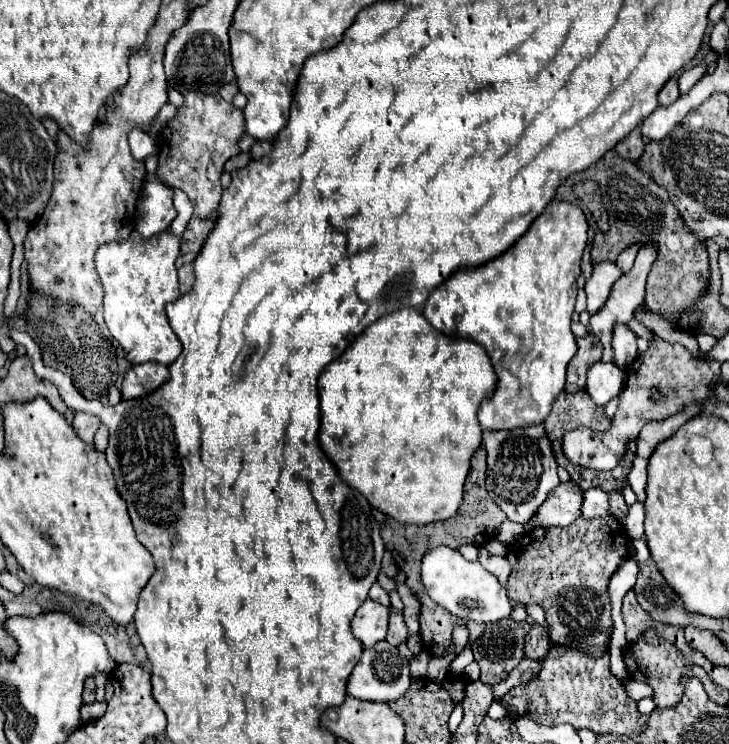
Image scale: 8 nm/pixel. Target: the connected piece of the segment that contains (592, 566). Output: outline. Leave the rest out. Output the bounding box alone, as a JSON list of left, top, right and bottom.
[508,518,632,656]

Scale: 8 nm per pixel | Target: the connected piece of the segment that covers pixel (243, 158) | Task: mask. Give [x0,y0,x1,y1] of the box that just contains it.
[224,152,252,174]

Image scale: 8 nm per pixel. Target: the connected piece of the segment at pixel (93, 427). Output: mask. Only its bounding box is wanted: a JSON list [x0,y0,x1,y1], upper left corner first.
[72,412,100,444]

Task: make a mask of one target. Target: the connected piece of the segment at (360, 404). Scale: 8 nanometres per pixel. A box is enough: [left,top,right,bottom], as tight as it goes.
[318,308,496,524]

